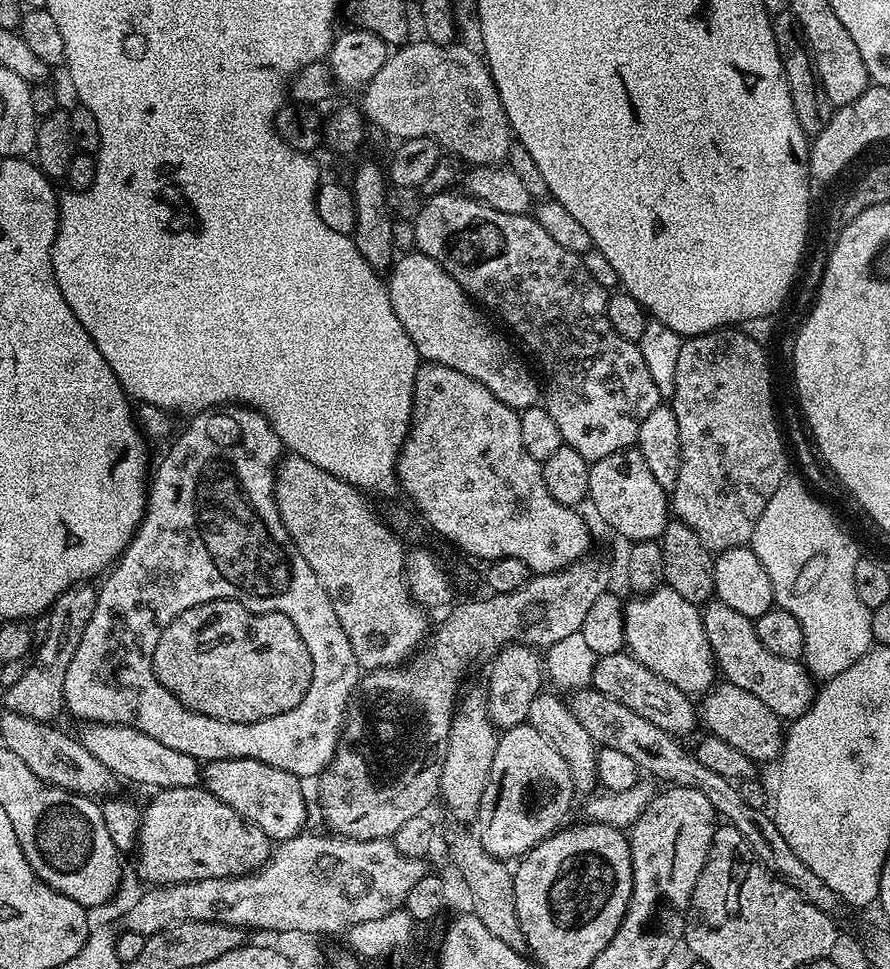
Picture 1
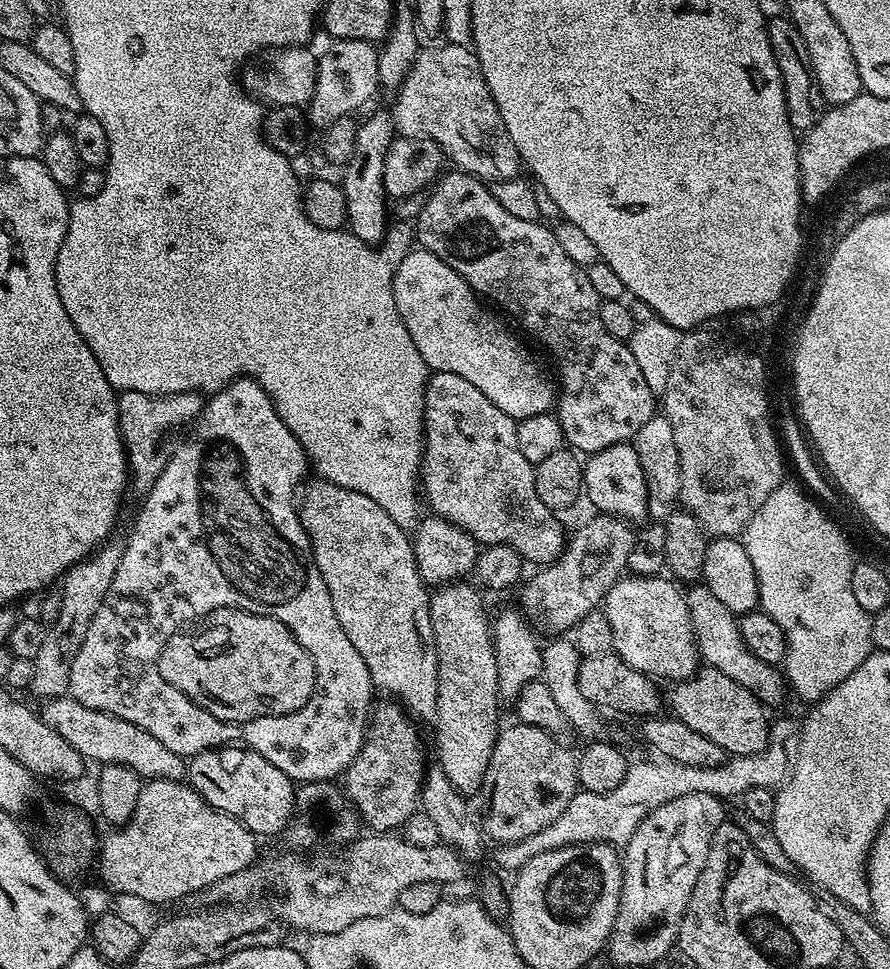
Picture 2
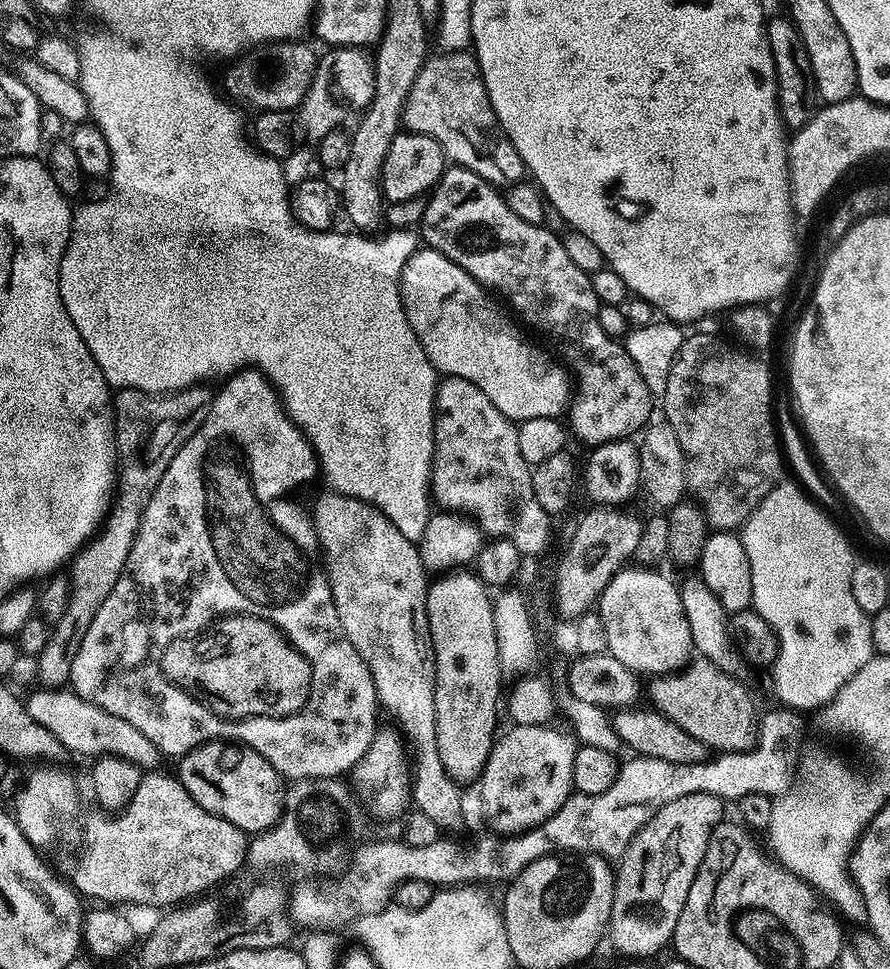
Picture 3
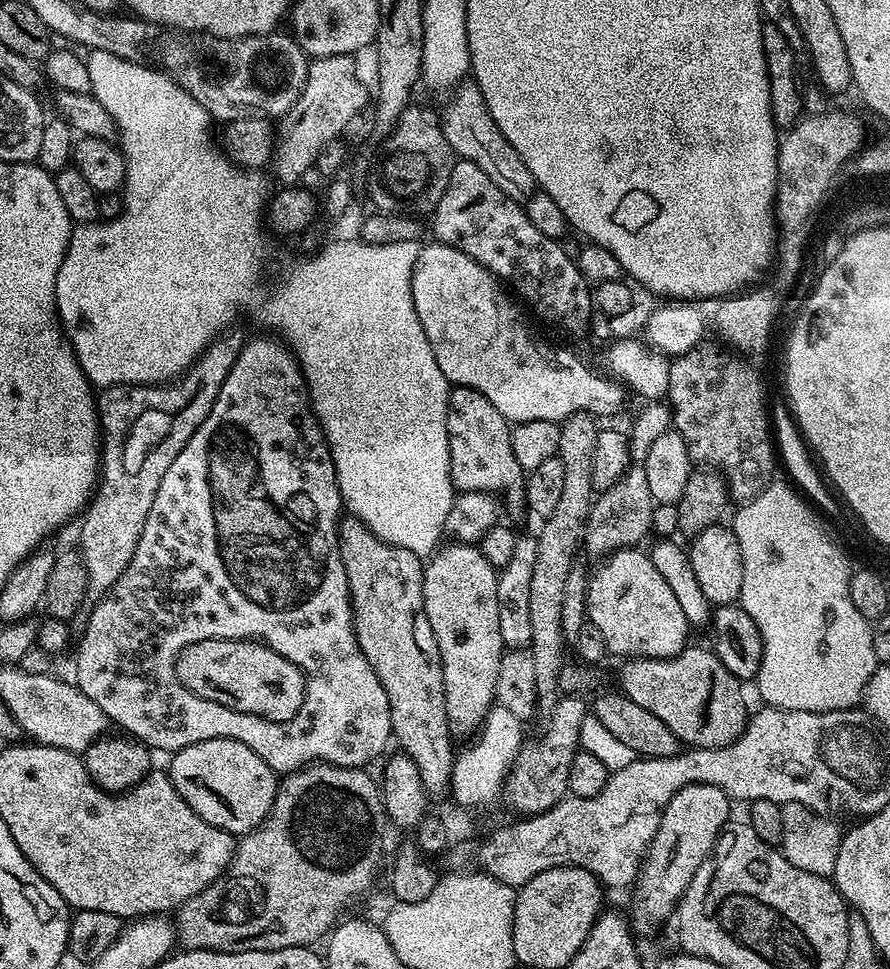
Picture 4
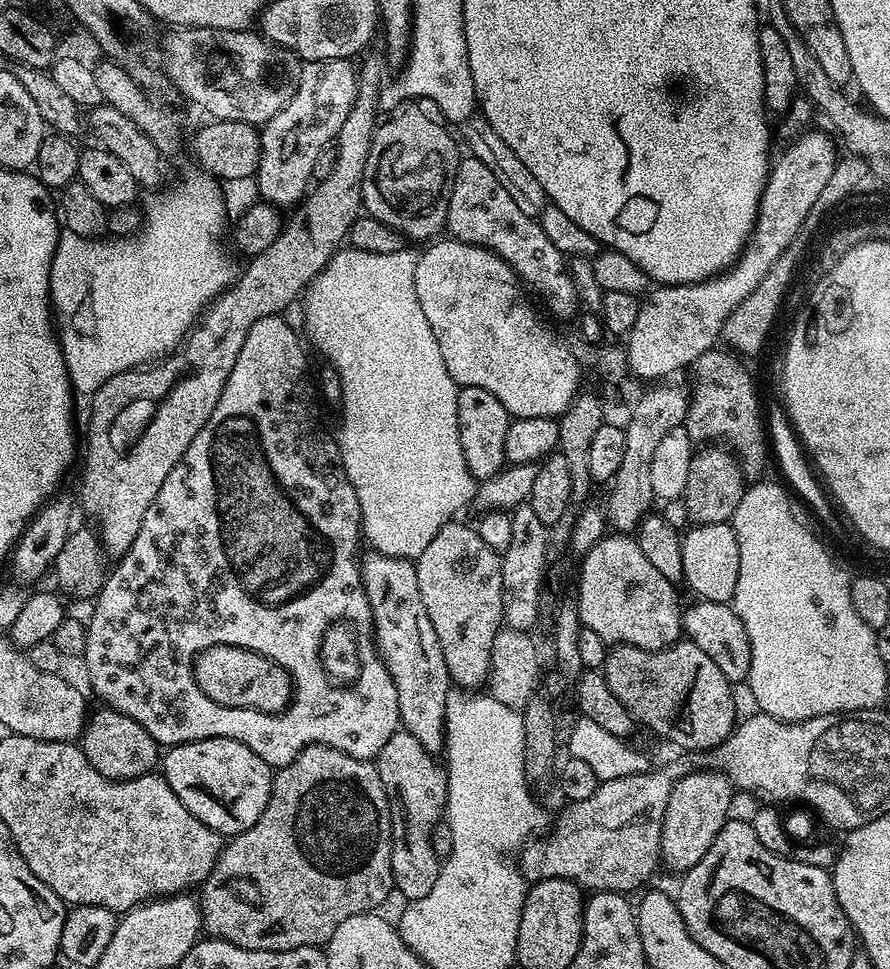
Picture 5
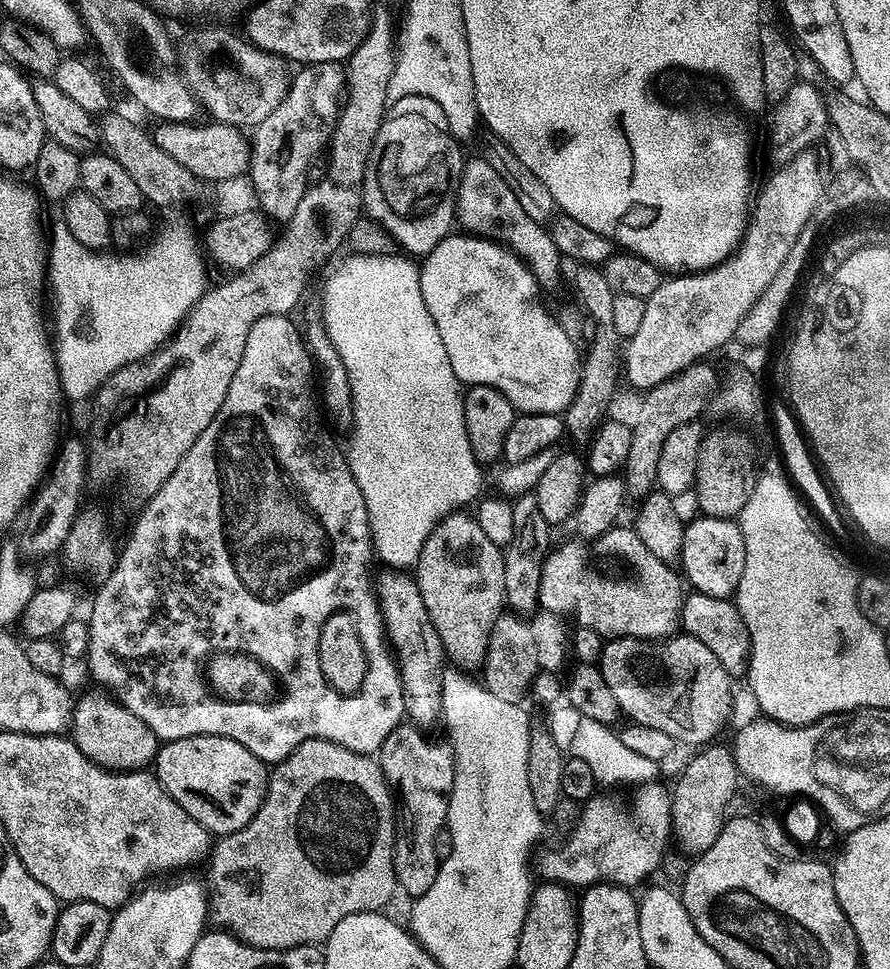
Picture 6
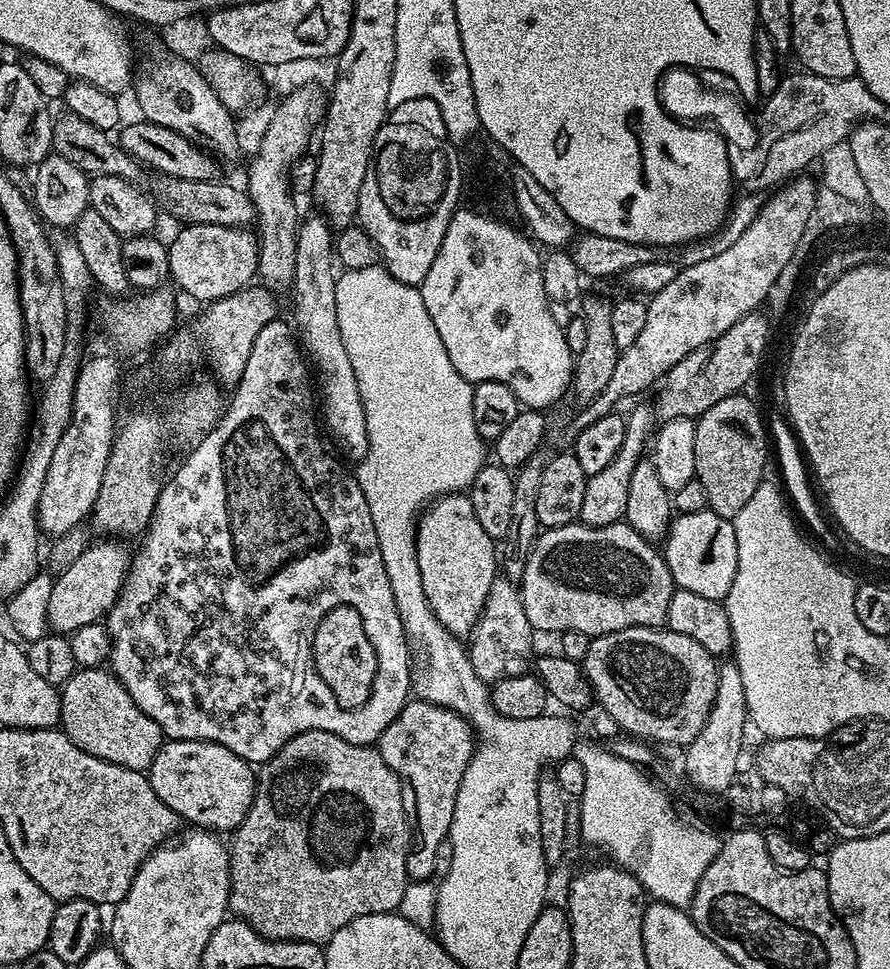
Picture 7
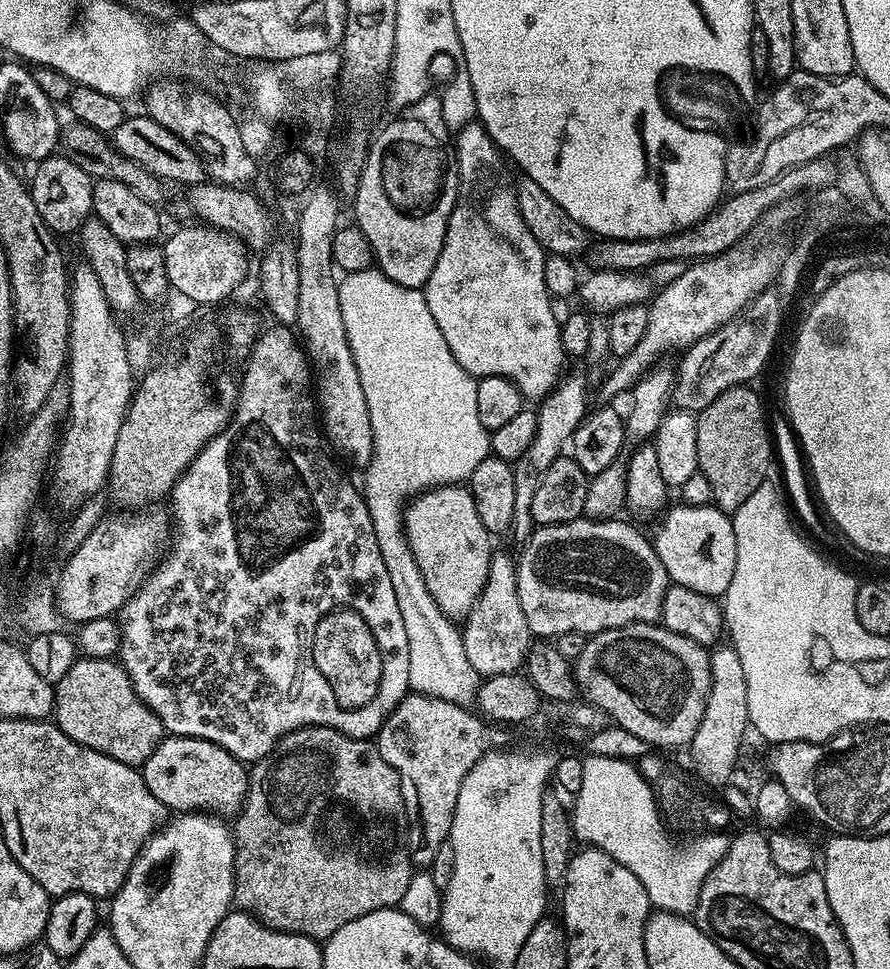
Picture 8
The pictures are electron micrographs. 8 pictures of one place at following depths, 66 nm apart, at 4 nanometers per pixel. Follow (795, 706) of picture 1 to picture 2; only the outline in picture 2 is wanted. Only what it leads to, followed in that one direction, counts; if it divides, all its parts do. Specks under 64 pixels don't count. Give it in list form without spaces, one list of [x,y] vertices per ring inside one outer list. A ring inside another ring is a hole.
[[[703,582],[693,583],[689,588],[692,589],[687,589],[684,601],[690,610],[692,633],[701,661],[709,668],[722,670],[722,674],[738,682],[738,686],[746,686],[746,690],[757,696],[761,704],[771,706],[782,703],[784,692],[786,693],[783,671],[777,665],[762,662],[762,658],[754,658],[754,654],[750,654],[746,642],[742,642],[737,613],[726,610],[726,606],[722,606],[722,601],[714,598],[714,594],[710,594],[710,590]]]

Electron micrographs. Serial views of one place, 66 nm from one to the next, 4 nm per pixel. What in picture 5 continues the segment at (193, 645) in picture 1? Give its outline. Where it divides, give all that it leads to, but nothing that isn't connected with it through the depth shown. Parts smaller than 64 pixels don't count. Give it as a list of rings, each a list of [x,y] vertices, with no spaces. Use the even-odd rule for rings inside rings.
[[[219,644],[196,657],[192,673],[206,698],[231,708],[282,712],[292,700],[292,677],[282,666],[262,654],[238,646]]]

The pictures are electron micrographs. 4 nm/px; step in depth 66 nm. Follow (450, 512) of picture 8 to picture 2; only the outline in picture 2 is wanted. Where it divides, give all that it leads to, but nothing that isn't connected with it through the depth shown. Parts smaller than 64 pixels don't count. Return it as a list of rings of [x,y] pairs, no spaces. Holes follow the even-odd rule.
[[[453,582],[437,587],[431,593],[428,609],[430,610],[430,618],[432,619],[432,629],[434,630],[434,642],[436,643],[436,661],[438,662],[438,694],[436,695],[436,710],[434,719],[436,719],[436,756],[438,759],[438,767],[444,771],[446,778],[450,780],[450,786],[454,786],[461,794],[469,794],[468,792],[476,792],[483,784],[486,784],[488,769],[492,767],[492,755],[494,754],[494,746],[496,745],[496,737],[501,735],[500,728],[500,706],[502,699],[498,688],[498,669],[495,662],[495,646],[493,644],[493,629],[490,627],[490,616],[484,613],[484,604],[480,601],[481,593],[475,587],[464,584],[468,582]]]

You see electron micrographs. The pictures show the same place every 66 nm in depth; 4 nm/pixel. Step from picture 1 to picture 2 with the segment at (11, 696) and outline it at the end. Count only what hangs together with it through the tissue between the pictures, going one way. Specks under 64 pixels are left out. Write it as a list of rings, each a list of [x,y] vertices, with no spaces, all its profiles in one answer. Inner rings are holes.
[[[105,542],[92,553],[78,561],[73,568],[69,568],[62,577],[62,585],[59,589],[62,598],[62,610],[58,610],[58,619],[54,621],[54,626],[46,629],[42,647],[38,649],[38,654],[33,658],[34,678],[32,679],[31,695],[41,696],[41,701],[53,700],[56,697],[69,695],[70,686],[70,666],[74,666],[74,658],[78,658],[78,650],[82,647],[82,641],[86,639],[86,630],[90,630],[90,622],[94,622],[94,614],[98,614],[98,606],[102,606],[102,598],[106,598],[106,590],[110,590],[110,582],[114,582],[114,574],[118,570],[118,562],[122,562],[124,544],[112,544]]]

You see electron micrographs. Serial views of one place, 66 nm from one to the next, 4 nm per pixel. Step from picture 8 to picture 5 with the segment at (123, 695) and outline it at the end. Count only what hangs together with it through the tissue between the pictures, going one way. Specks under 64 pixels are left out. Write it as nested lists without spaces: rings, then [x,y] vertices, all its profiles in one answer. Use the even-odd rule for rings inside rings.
[[[100,706],[96,713],[93,711],[87,717],[78,743],[86,762],[108,780],[133,780],[149,775],[162,756],[156,740],[150,738],[150,734],[146,734],[146,730],[142,730],[134,718],[107,706]]]

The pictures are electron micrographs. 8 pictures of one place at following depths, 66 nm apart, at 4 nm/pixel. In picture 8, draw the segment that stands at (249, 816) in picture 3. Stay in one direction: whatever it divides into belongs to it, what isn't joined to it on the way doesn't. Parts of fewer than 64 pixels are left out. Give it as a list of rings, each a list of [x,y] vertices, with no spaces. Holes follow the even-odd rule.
[[[171,734],[165,735],[154,754],[150,754],[142,765],[142,775],[150,794],[154,794],[165,809],[176,814],[199,810],[212,814],[239,813],[248,793],[248,774],[249,769],[222,750],[222,746],[202,738]]]

